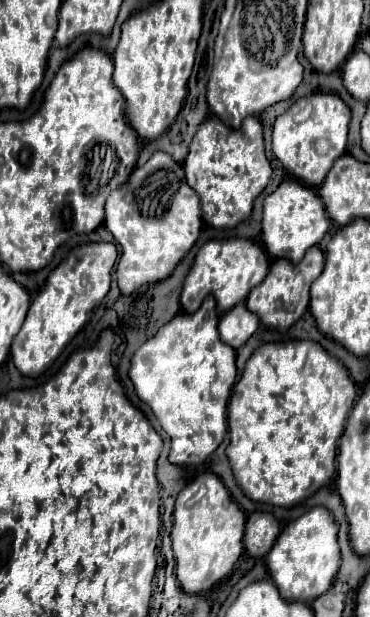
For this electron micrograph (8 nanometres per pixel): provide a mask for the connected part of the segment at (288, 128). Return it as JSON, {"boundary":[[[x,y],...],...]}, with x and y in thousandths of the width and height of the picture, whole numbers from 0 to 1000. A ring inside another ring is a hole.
{"boundary":[[[857,149],[808,159],[776,182],[749,188],[732,217],[732,243],[765,272],[830,301],[862,301],[905,256],[932,250],[949,175],[900,149]]]}

